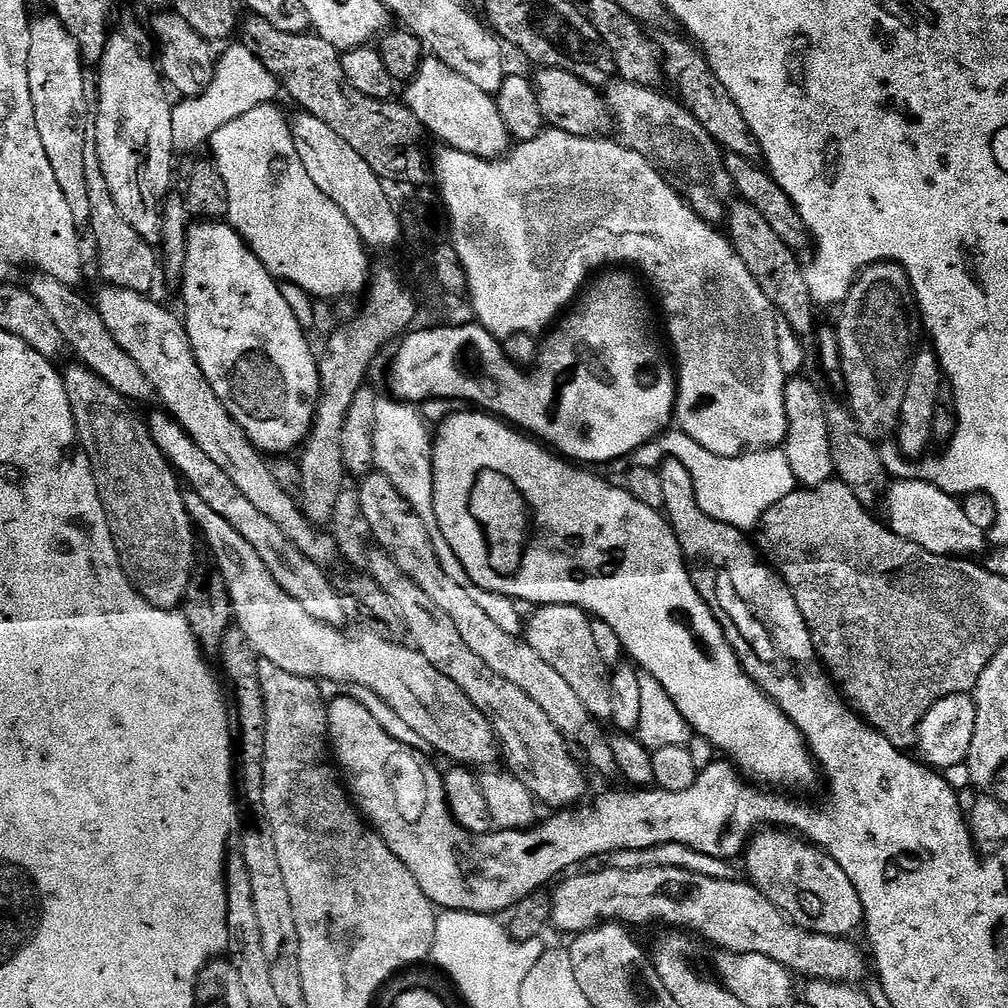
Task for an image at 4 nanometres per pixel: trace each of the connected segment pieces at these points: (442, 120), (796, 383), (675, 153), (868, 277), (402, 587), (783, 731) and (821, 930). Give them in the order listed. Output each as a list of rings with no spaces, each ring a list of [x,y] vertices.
[[[425,58],[420,61],[412,79],[407,81],[406,88],[408,88],[406,103],[409,110],[418,118],[421,129],[425,133],[433,132],[441,140],[441,145],[466,154],[482,156],[487,160],[497,159],[509,151],[508,127],[506,122],[502,122],[502,114],[498,114],[498,106],[493,93],[478,90],[478,86],[474,86],[474,82],[462,78],[462,74],[450,70],[450,66],[446,66],[435,58]]]
[[[799,374],[784,381],[784,397],[786,398],[786,414],[788,415],[788,433],[782,445],[782,456],[786,461],[786,468],[792,471],[792,476],[797,480],[797,485],[806,488],[817,488],[833,479],[832,451],[830,450],[830,434],[826,434],[826,396],[820,393],[821,389],[808,379],[807,375]]]
[[[619,78],[609,84],[612,85],[603,89],[602,95],[611,123],[620,131],[619,143],[649,160],[664,176],[664,181],[700,215],[701,220],[713,226],[719,225],[719,220],[721,223],[725,219],[726,208],[716,201],[716,196],[731,197],[734,192],[720,145],[706,134],[706,130],[702,130],[702,122],[698,122],[698,118],[694,118],[679,99]]]
[[[890,260],[863,268],[849,288],[844,303],[839,305],[838,312],[840,321],[835,321],[834,327],[838,346],[842,346],[840,375],[844,377],[843,391],[848,392],[846,403],[864,436],[891,437],[900,423],[908,367],[912,365],[917,347],[912,316],[914,320],[918,309],[906,270]]]
[[[372,546],[367,552],[367,575],[378,582],[386,598],[390,598],[393,610],[402,618],[411,647],[419,651],[435,669],[446,674],[482,712],[496,735],[503,759],[508,759],[507,767],[512,775],[522,782],[522,786],[526,786],[526,790],[530,790],[541,805],[549,804],[552,810],[568,810],[579,805],[588,792],[588,784],[584,781],[585,769],[576,765],[572,757],[573,749],[558,726],[550,722],[548,715],[530,699],[530,694],[518,690],[514,682],[506,682],[506,678],[494,674],[494,670],[490,670],[490,666],[486,666],[486,662],[482,662],[482,658],[466,646],[453,620],[425,592],[418,590],[418,586],[414,586],[414,582],[410,582],[398,566],[394,566],[392,559],[381,548]]]
[[[482,410],[464,411],[468,412],[453,411],[435,429],[432,446],[432,477],[434,478],[434,514],[436,524],[440,527],[440,538],[448,543],[450,550],[454,550],[456,564],[463,568],[465,577],[469,581],[472,579],[480,592],[492,592],[495,596],[525,599],[532,606],[573,604],[575,608],[588,613],[589,617],[606,622],[606,626],[610,626],[610,630],[618,634],[618,642],[622,642],[625,653],[629,657],[632,655],[631,663],[650,673],[654,678],[658,678],[658,682],[662,682],[662,690],[666,690],[666,694],[672,696],[674,706],[678,706],[682,718],[686,718],[693,733],[712,744],[717,753],[726,754],[727,759],[735,764],[749,781],[760,786],[775,786],[780,790],[788,790],[784,788],[808,788],[815,782],[816,776],[818,780],[818,768],[807,744],[804,743],[804,736],[796,729],[794,722],[790,722],[787,714],[773,704],[772,699],[744,673],[744,667],[736,657],[736,651],[724,637],[720,623],[716,621],[714,614],[698,594],[688,573],[688,565],[684,563],[684,555],[678,546],[678,538],[672,527],[668,525],[667,519],[657,509],[642,506],[638,498],[628,493],[627,487],[605,480],[595,471],[585,470],[553,454],[543,443],[529,438],[505,421]]]
[[[775,826],[765,827],[749,840],[743,860],[748,867],[750,883],[799,928],[814,934],[848,938],[856,927],[859,929],[863,925],[862,898],[858,898],[854,882],[846,878],[846,870],[842,870],[827,852],[799,835]]]

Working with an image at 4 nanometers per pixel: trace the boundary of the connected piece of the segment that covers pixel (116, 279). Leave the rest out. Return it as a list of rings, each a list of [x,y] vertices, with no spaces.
[[[94,150],[86,154],[86,187],[90,194],[90,218],[87,227],[92,228],[92,240],[96,243],[96,264],[100,267],[100,276],[104,279],[105,285],[113,288],[125,288],[135,292],[151,293],[152,275],[158,272],[158,252],[153,245],[144,241],[142,234],[122,218],[122,210],[114,202],[114,194],[110,194],[110,185],[106,182],[106,174],[102,174],[102,162]]]

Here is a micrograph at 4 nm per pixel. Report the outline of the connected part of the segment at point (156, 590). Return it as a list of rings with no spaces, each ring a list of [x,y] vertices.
[[[79,362],[65,367],[62,375],[66,398],[70,398],[70,414],[74,414],[80,446],[92,467],[122,570],[146,602],[155,608],[179,609],[198,564],[195,558],[198,538],[184,505],[181,481],[152,441],[147,423],[136,417],[132,409],[135,407],[125,396]]]

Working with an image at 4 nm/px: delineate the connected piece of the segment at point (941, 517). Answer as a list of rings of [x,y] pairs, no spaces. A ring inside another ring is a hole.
[[[917,478],[897,479],[887,489],[887,500],[886,523],[894,535],[939,556],[968,558],[973,555],[971,552],[983,553],[984,543],[987,545],[990,540],[988,531],[996,520],[994,502],[984,493],[973,492],[972,495],[960,499]]]

